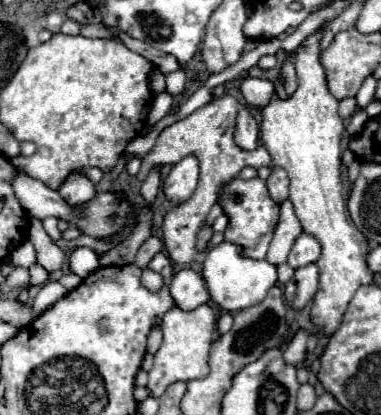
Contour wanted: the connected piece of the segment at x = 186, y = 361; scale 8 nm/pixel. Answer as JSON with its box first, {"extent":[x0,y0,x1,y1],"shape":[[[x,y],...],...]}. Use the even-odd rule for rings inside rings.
{"extent":[147,304,217,398],"shape":[[[201,304],[199,308],[189,310],[189,312],[181,308],[171,308],[163,316],[161,330],[163,330],[163,344],[155,354],[155,362],[149,372],[149,384],[147,384],[153,398],[159,398],[163,390],[177,380],[187,382],[187,380],[207,376],[209,372],[207,356],[209,356],[209,348],[213,342],[213,334],[217,330],[217,316],[209,304]]]}

